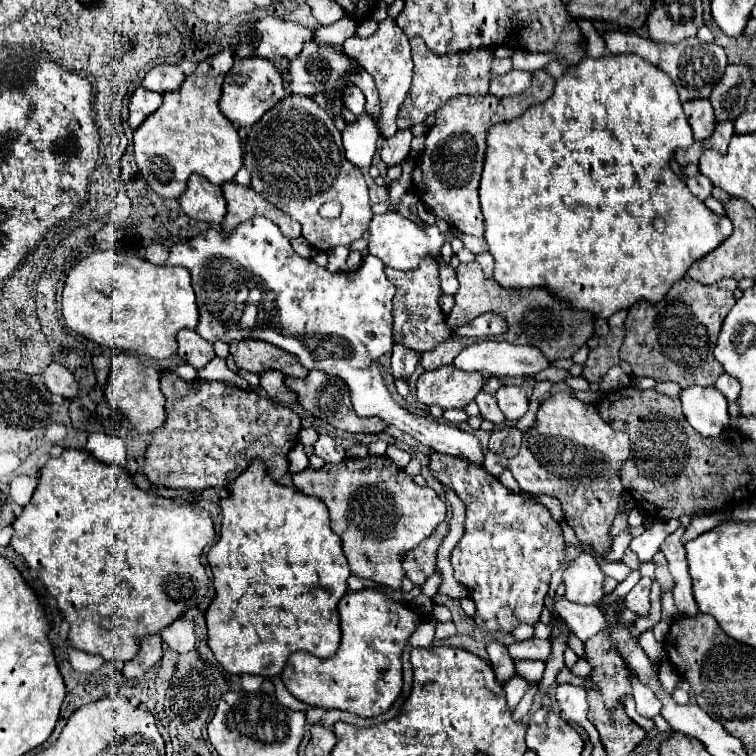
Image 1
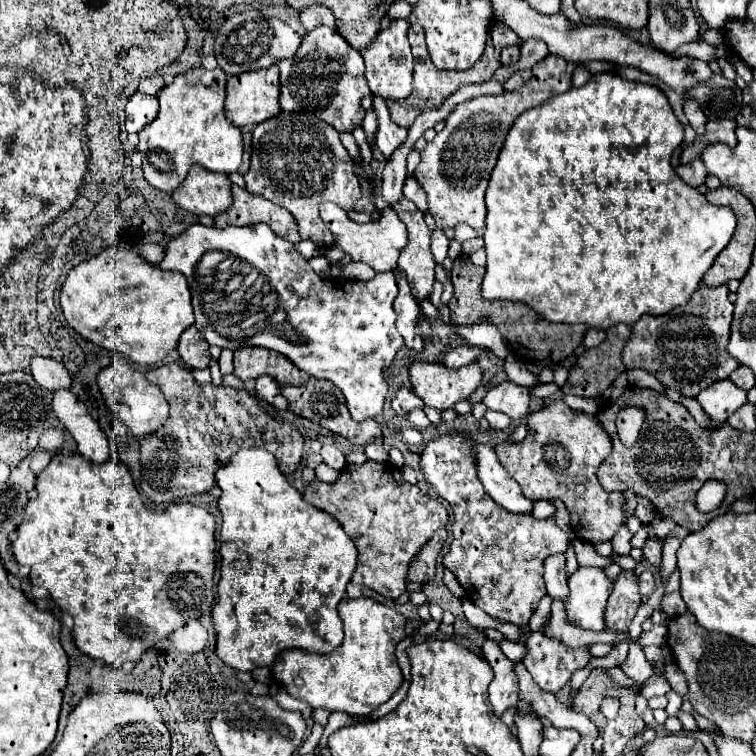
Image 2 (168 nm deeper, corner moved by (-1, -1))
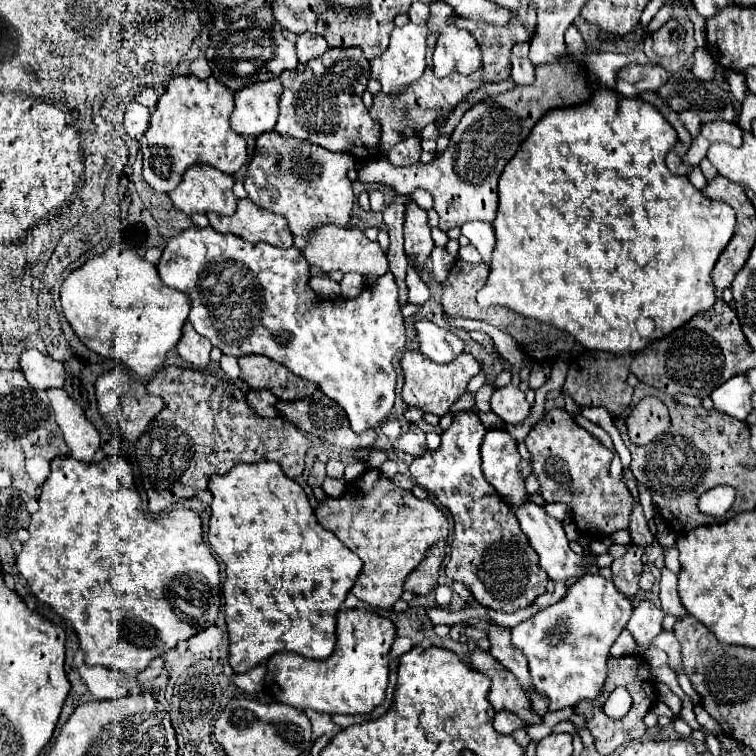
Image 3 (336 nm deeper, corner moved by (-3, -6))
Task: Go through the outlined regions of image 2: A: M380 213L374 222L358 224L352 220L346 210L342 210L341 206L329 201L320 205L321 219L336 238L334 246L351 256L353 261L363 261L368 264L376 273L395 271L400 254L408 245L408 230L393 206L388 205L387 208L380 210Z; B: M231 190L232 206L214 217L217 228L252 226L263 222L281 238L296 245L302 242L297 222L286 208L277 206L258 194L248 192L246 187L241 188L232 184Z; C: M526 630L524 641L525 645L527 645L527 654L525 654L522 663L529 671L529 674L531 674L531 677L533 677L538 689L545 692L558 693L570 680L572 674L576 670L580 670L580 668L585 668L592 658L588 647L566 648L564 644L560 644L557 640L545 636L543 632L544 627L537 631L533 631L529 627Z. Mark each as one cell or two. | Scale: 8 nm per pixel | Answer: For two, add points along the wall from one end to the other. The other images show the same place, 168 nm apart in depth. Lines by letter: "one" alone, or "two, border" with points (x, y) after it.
A: one
B: one
C: one

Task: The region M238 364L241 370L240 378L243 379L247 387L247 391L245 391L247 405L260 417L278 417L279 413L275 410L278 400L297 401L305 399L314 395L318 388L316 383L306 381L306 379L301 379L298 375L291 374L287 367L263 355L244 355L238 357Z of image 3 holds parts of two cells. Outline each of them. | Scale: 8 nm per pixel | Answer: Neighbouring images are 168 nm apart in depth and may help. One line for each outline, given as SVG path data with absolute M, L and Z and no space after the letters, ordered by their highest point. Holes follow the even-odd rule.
M244 355L238 357L243 379L247 389L268 389L277 400L297 401L315 394L316 383L291 374L287 367L263 355Z
M247 389L245 391L247 405L256 415L264 418L278 417L279 413L275 410L278 402L272 391L268 389Z

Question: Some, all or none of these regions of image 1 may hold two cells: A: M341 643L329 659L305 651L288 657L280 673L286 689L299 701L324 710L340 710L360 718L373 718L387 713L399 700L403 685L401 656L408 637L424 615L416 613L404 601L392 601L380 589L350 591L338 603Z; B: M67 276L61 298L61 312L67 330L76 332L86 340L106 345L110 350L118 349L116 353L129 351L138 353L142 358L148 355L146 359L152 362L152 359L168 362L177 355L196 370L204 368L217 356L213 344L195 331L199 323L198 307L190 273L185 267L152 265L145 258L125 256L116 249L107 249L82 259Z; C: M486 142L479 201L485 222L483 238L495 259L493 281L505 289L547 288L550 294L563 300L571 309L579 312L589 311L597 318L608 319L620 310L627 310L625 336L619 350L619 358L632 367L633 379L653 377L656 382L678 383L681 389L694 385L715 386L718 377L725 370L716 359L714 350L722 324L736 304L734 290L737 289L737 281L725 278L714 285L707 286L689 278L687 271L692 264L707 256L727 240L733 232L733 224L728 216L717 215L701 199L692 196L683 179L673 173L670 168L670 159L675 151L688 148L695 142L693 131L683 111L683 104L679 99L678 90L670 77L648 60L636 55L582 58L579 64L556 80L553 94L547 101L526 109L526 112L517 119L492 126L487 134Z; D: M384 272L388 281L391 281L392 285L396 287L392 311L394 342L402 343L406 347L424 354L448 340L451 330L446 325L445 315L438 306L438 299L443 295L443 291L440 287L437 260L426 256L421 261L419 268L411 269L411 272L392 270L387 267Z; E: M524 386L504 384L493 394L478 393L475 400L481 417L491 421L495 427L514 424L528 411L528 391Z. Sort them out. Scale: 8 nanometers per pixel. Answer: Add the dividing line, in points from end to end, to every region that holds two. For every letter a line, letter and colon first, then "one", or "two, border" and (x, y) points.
A: one
B: two, border (194, 330), (192, 328), (183, 328), (176, 335), (176, 354)
C: two, border (686, 276), (678, 280), (661, 300), (650, 302), (640, 299), (627, 310)
D: one
E: two, border (493, 393), (495, 403), (508, 422)

